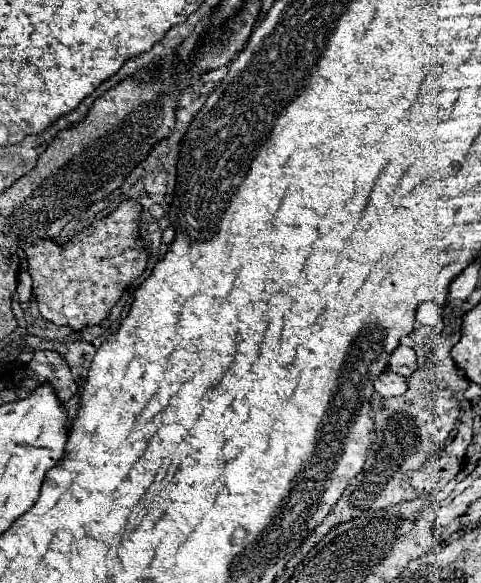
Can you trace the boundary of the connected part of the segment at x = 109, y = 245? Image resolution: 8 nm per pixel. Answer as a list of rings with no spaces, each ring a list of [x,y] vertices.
[[[124,200],[112,214],[96,220],[82,232],[74,234],[64,246],[58,246],[54,240],[36,240],[34,244],[22,244],[30,262],[28,272],[34,282],[32,292],[36,296],[40,314],[46,320],[80,331],[84,326],[100,324],[110,314],[114,304],[120,300],[122,292],[144,272],[148,264],[148,252],[140,238],[141,210],[142,206],[138,204],[138,200]]]

